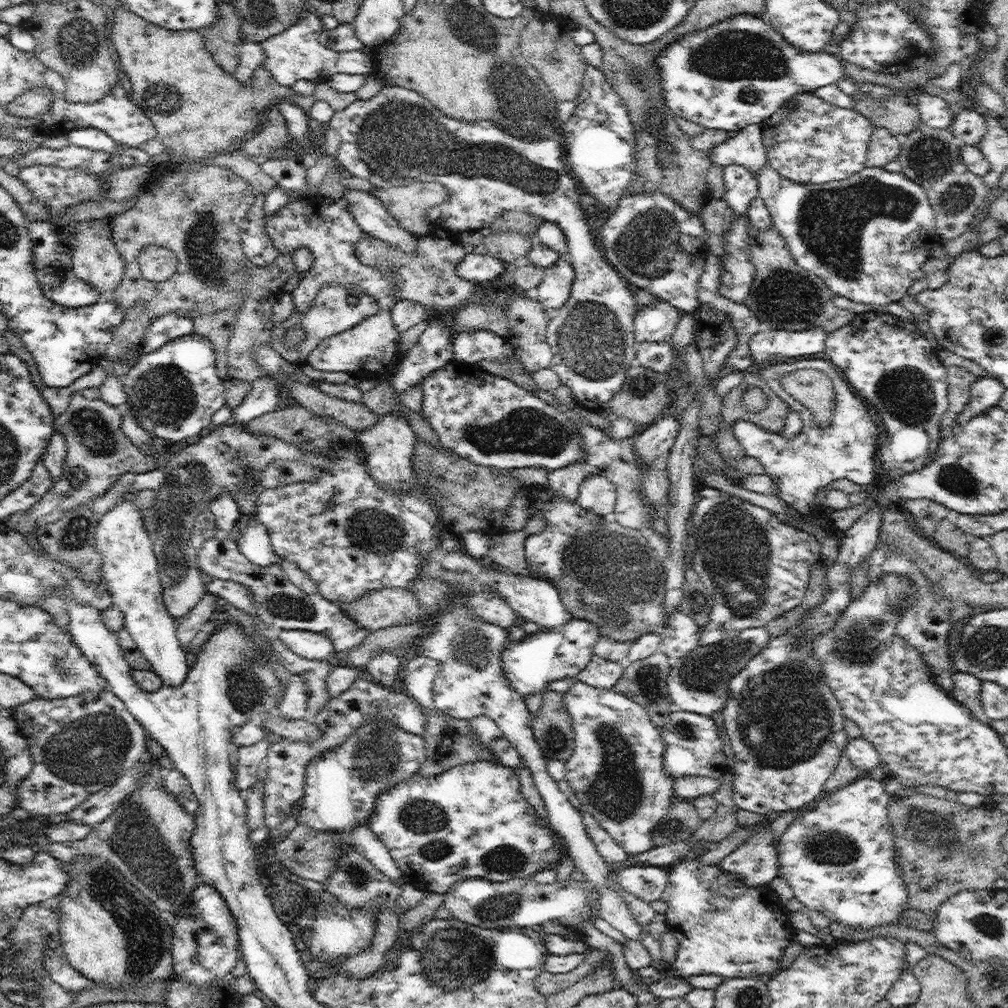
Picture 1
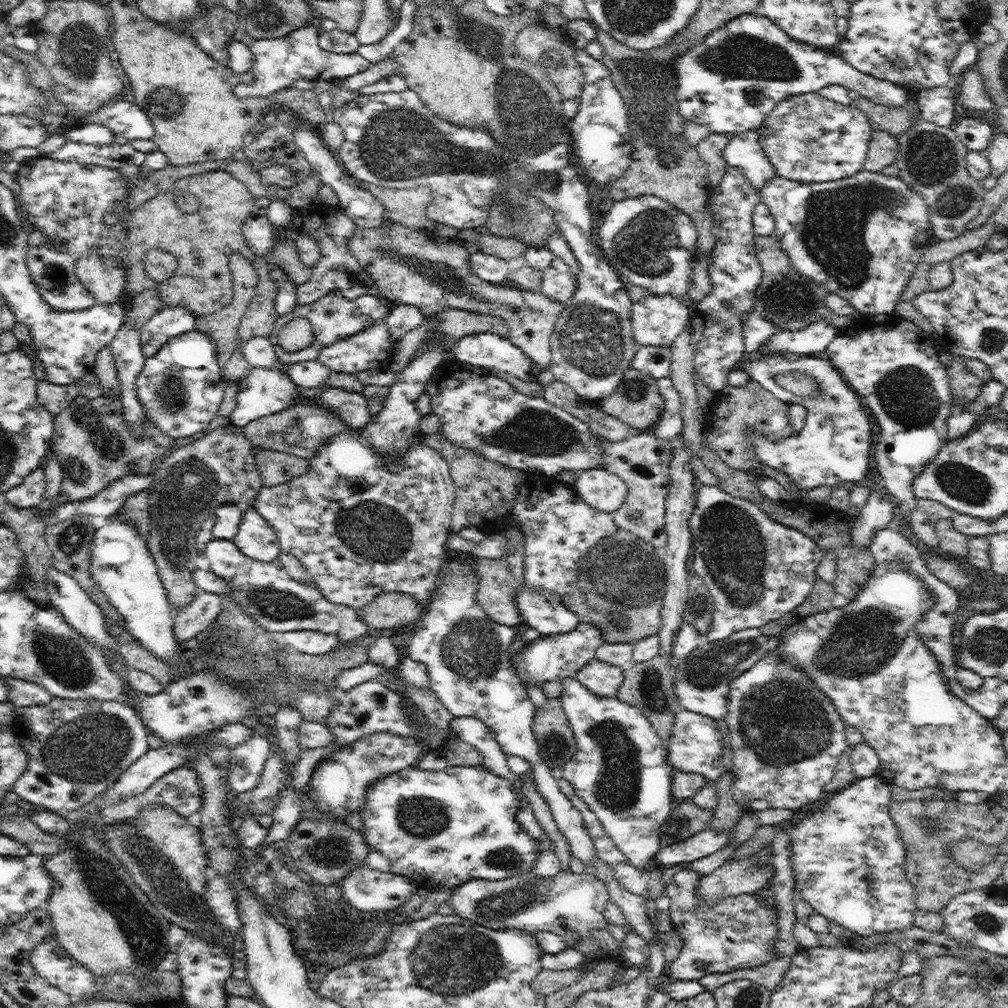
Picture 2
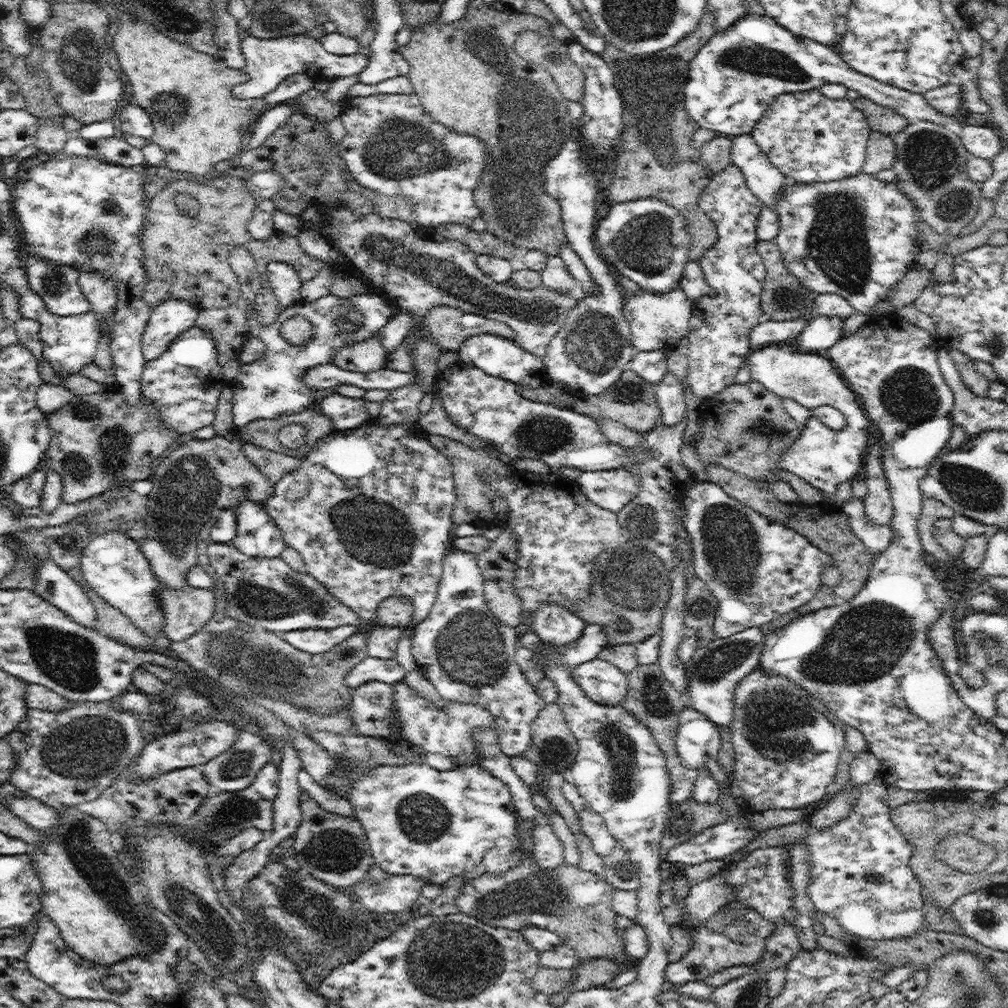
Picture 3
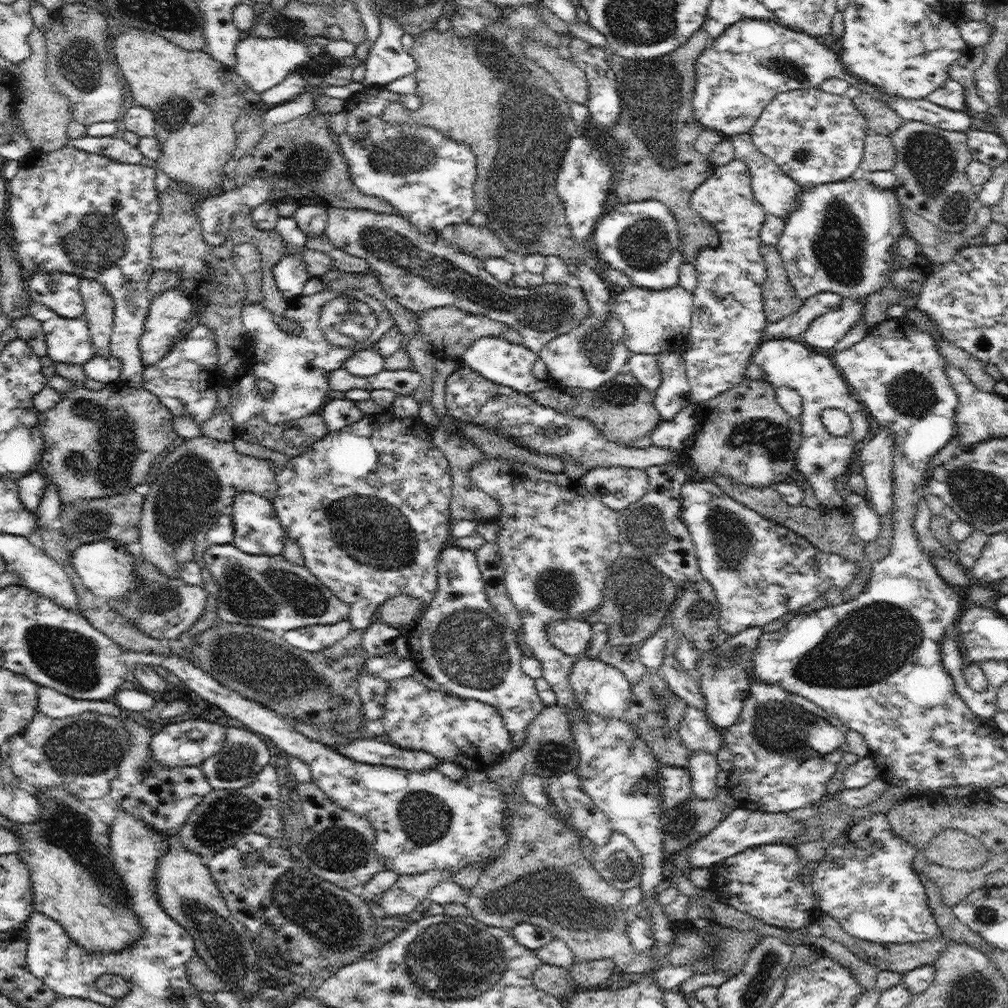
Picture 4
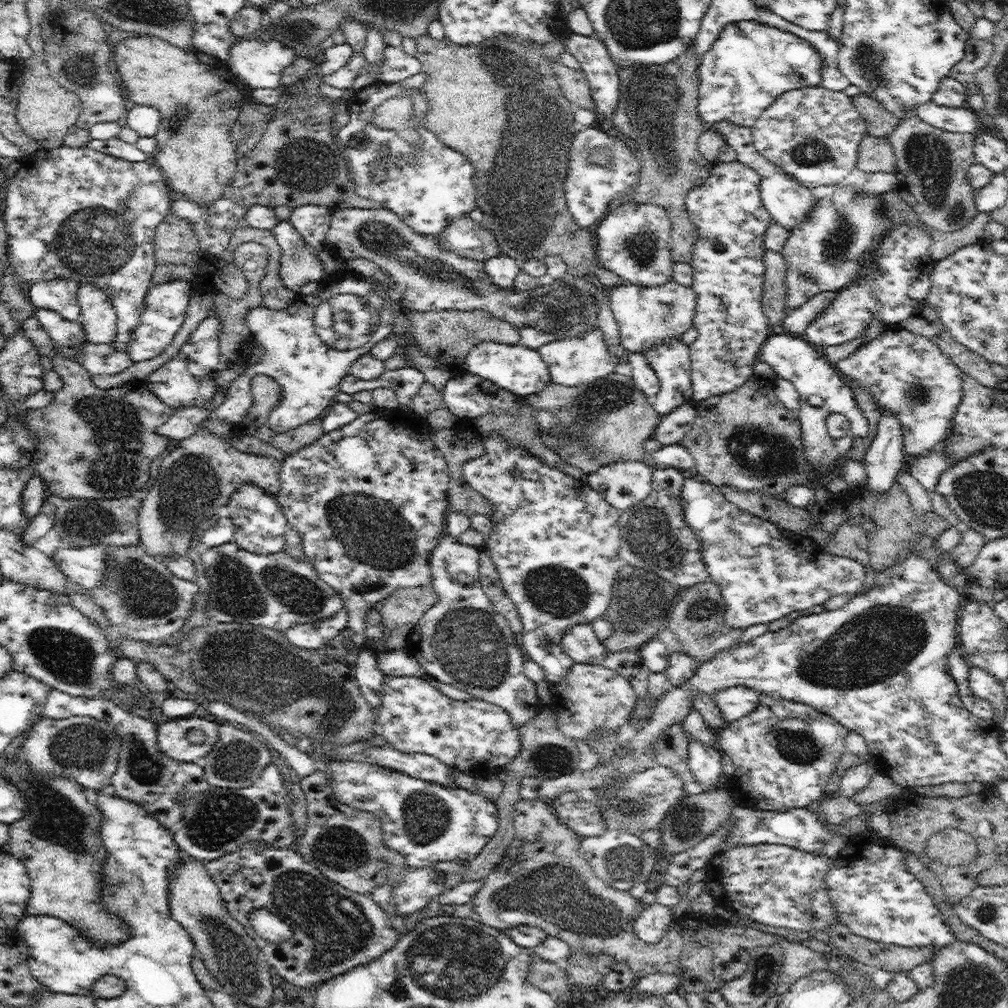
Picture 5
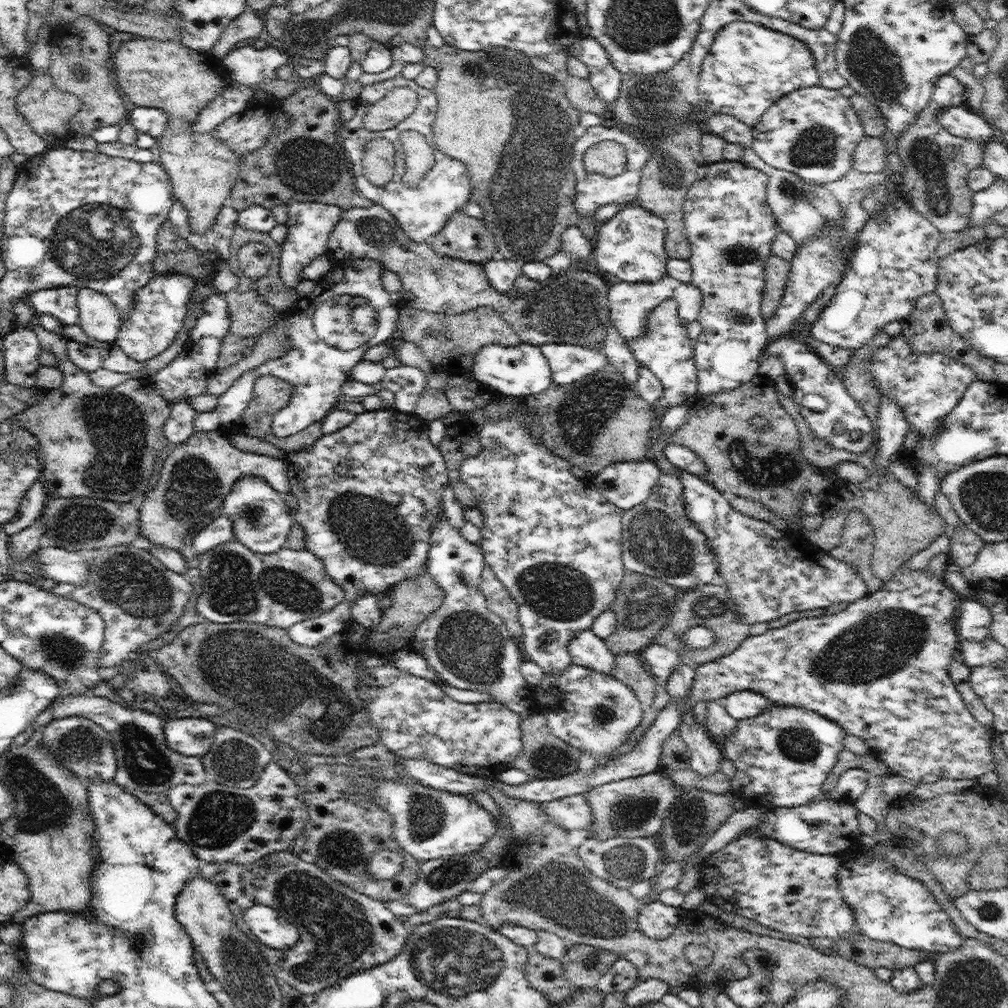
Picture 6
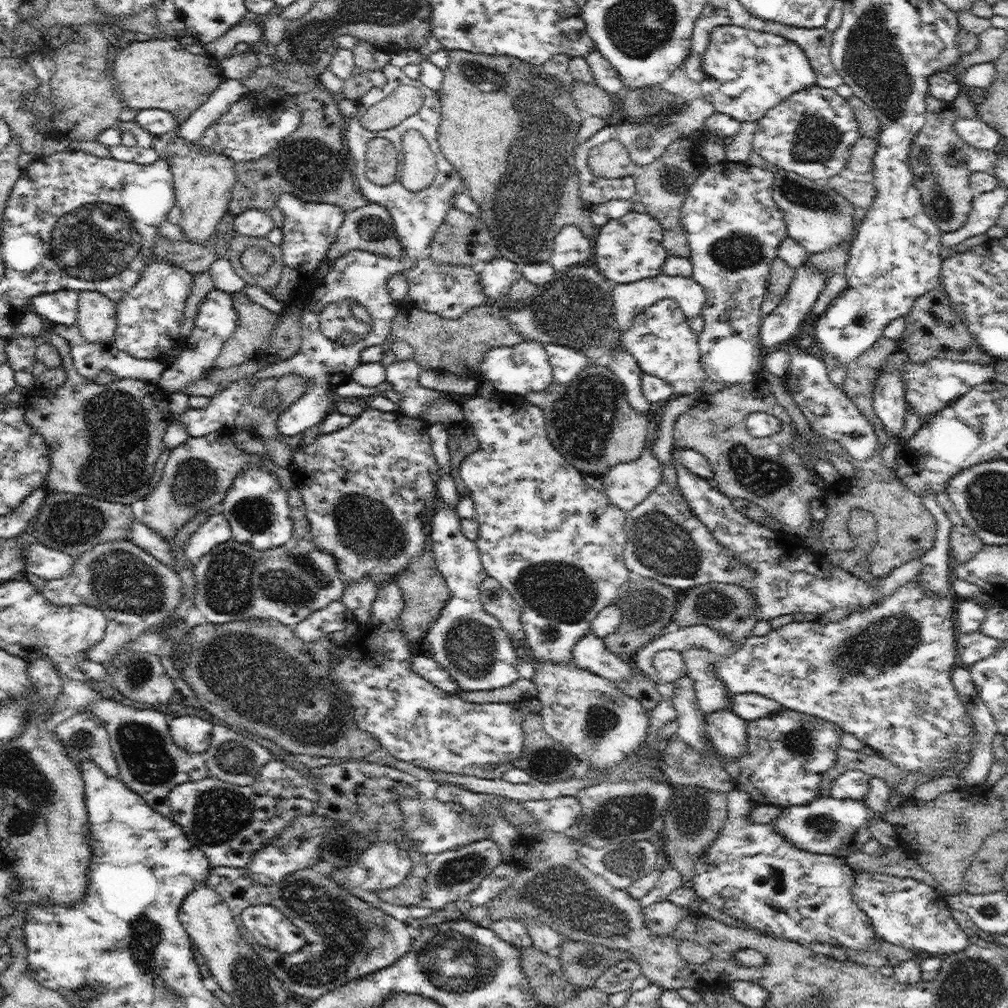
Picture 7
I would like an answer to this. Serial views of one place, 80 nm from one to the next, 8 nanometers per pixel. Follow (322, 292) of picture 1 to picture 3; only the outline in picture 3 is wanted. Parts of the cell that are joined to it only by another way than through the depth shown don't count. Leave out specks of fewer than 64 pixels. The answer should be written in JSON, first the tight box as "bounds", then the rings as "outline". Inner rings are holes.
{"bounds":[230,292,395,427],"outline":[[[364,292],[352,299],[339,301],[332,293],[314,302],[300,301],[290,308],[283,309],[277,322],[261,325],[259,315],[250,305],[247,312],[248,335],[257,336],[265,344],[262,358],[250,364],[242,364],[235,379],[230,384],[233,390],[232,414],[237,427],[244,427],[257,418],[279,418],[282,415],[302,412],[316,400],[316,390],[309,387],[303,376],[309,368],[326,364],[337,354],[343,345],[362,342],[381,331],[395,316],[390,302],[380,295]],[[300,315],[312,325],[310,338],[299,345],[290,344],[281,334],[279,326],[282,321]]]}

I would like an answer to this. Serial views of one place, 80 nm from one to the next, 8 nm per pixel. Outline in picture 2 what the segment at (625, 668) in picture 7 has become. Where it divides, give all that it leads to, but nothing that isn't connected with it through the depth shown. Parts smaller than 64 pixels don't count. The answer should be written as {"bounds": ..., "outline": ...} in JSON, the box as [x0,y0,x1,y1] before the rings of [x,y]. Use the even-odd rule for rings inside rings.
{"bounds":[515,582,581,636],"outline":[[[523,582],[515,590],[515,599],[522,621],[543,636],[572,632],[581,623],[560,596],[543,588],[533,588]]]}

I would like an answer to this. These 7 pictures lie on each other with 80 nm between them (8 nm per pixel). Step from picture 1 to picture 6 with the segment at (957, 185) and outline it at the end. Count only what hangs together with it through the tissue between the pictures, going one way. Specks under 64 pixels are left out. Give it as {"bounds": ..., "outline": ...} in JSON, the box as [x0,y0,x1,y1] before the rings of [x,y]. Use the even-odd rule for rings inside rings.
{"bounds":[853,100,985,236],"outline":[[[931,100],[911,125],[910,131],[904,132],[899,138],[897,151],[904,168],[900,190],[920,216],[927,218],[943,236],[949,236],[969,226],[974,192],[968,187],[967,175],[983,167],[985,148],[978,142],[950,134],[939,123],[939,112],[944,109]],[[864,135],[855,148],[853,168],[860,173],[882,173],[888,166],[886,157],[884,139]]]}

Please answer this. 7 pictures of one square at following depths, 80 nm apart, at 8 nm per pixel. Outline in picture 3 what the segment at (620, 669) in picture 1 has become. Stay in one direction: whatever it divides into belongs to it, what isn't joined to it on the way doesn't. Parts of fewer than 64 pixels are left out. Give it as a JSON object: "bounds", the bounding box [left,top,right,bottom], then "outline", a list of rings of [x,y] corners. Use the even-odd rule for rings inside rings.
{"bounds":[573,657,628,707],"outline":[[[598,657],[574,668],[573,678],[580,690],[598,705],[618,707],[627,695],[628,684],[623,671]]]}

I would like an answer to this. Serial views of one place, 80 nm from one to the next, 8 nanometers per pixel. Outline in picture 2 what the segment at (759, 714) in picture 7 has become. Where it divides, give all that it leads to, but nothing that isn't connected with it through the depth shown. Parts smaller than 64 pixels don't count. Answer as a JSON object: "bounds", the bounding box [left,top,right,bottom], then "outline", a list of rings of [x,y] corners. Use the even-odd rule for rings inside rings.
{"bounds":[673,628,775,721],"outline":[[[760,628],[739,630],[720,641],[700,642],[687,658],[679,660],[673,672],[674,692],[679,704],[685,710],[708,716],[714,721],[724,719],[728,715],[730,683],[756,665],[772,648],[775,648],[773,639],[766,636]]]}

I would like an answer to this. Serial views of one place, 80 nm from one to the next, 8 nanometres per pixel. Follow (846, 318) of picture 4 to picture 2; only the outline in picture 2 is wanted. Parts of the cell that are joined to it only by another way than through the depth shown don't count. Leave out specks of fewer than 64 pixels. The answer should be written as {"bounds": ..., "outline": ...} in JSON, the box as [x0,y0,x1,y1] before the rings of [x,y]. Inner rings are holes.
{"bounds":[760,320,839,356],"outline":[[[818,320],[802,330],[781,330],[763,344],[760,352],[792,352],[803,356],[820,354],[837,337],[839,329],[827,320]]]}

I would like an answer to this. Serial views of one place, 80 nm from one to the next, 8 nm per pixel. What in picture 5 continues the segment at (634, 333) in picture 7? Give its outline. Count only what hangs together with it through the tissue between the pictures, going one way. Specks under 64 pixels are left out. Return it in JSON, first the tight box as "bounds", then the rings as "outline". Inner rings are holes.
{"bounds":[645,337,692,416],"outline":[[[680,337],[664,339],[645,353],[659,378],[660,390],[653,407],[662,416],[684,403],[692,403],[691,352]]]}

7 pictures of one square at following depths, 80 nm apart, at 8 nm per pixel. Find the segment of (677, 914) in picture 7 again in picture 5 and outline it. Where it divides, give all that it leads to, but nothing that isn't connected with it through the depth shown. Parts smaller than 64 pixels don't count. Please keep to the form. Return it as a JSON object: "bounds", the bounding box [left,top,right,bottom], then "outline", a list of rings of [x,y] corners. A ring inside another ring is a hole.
{"bounds":[633,902,673,943],"outline":[[[656,902],[640,909],[633,927],[641,941],[655,943],[666,936],[673,924],[671,907]]]}

